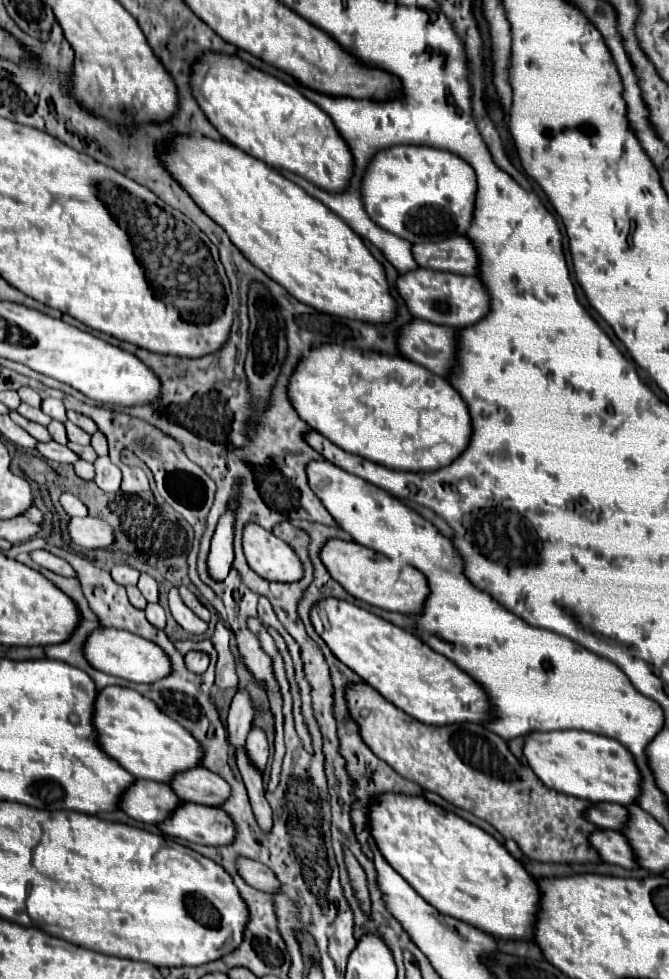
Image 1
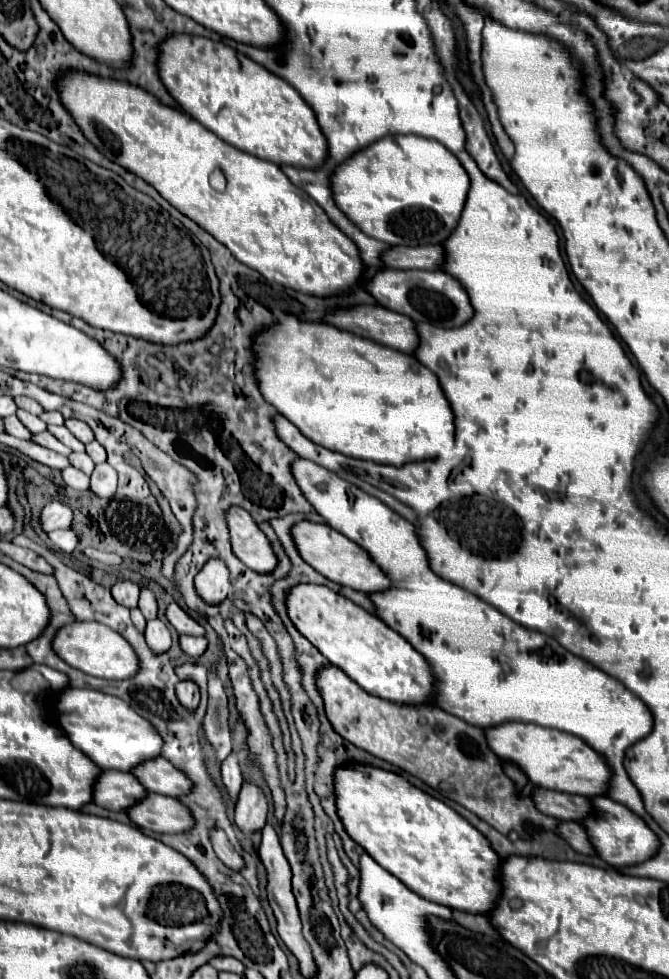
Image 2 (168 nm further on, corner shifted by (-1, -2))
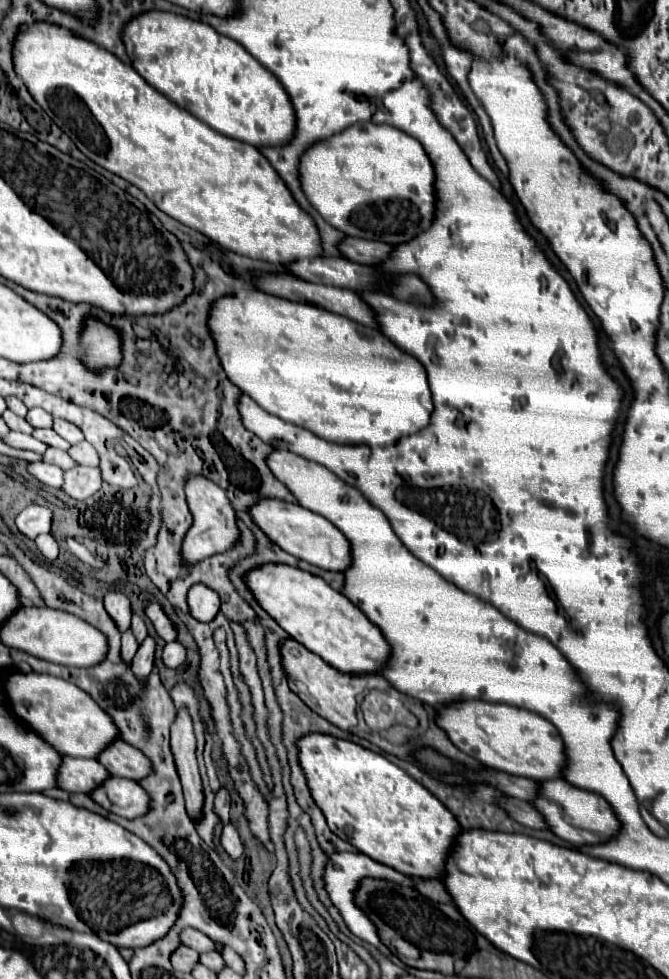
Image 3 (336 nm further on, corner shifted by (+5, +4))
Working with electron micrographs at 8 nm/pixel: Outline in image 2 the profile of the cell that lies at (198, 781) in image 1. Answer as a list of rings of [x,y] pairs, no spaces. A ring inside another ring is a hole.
[[[153,759],[149,763],[141,763],[133,773],[151,793],[167,795],[167,797],[183,797],[193,789],[191,779],[179,771],[167,759]]]

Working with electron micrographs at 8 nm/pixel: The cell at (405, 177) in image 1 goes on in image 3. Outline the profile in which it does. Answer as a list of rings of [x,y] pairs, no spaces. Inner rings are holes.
[[[357,123],[301,155],[301,189],[311,207],[349,237],[405,243],[431,227],[435,173],[421,143],[393,125]]]

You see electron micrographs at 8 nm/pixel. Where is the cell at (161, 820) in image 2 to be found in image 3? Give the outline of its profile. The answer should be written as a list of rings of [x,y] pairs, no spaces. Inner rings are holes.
[[[121,777],[105,779],[101,787],[89,793],[89,797],[103,809],[127,819],[141,817],[149,809],[149,795],[141,789],[141,785],[137,785],[137,781],[125,781]]]

